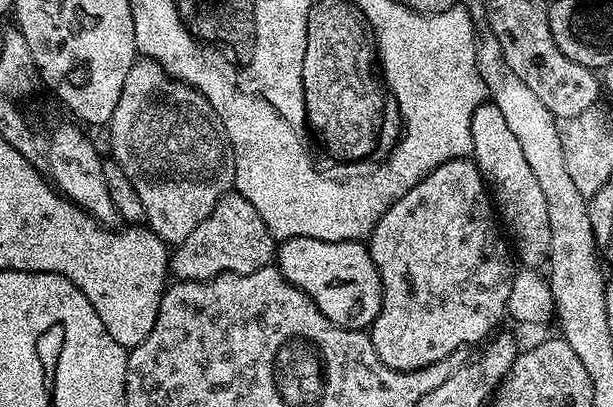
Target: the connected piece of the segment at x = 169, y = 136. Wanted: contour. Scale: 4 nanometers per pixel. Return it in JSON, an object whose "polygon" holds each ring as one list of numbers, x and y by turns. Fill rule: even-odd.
{"polygon":[[134,59,131,70,127,74,127,82,123,82,123,94,119,94,119,102,115,105,115,114,108,122,107,131,109,131,109,144,113,147,112,159,116,160,117,165,123,170,123,174,127,174,127,178,131,178,131,186,135,186,135,194,139,194,139,202,143,202,148,227,158,238,164,240,166,245,181,244,183,238,187,238,187,234,191,234,191,230,195,230,195,226,199,226,199,222,203,222,203,218,207,218,207,214,215,208,215,202,221,200,221,197,234,187,237,166,233,163,233,148,229,145,223,122,217,117,215,110,207,100,203,98,201,92,192,88,190,84,186,84,184,80,174,80,160,64,153,60]]}

